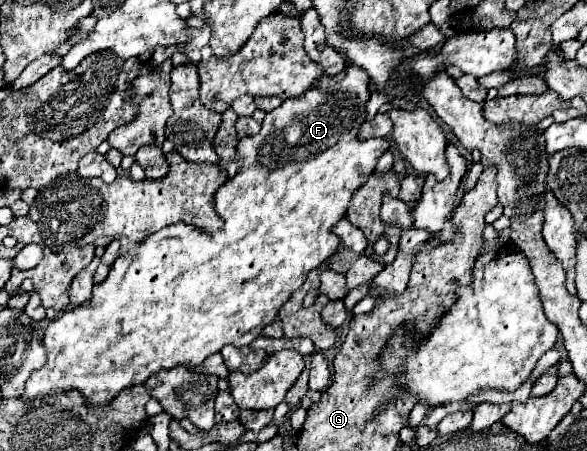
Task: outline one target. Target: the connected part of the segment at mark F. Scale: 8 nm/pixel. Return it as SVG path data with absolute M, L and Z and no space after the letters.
M350 65L346 67L342 73L334 75L334 77L322 77L322 83L318 89L310 89L310 93L302 95L302 97L294 97L294 99L284 99L282 105L270 113L266 113L266 119L262 121L262 129L256 137L244 137L240 139L238 147L236 147L236 153L242 155L240 159L240 171L228 179L214 196L215 210L224 225L216 231L216 233L200 233L200 229L196 227L188 227L184 223L174 223L170 227L164 227L160 229L158 233L152 233L150 237L146 237L142 241L142 245L138 249L132 249L130 253L122 255L116 259L116 263L110 267L110 273L108 277L94 285L94 291L92 291L92 297L88 303L82 303L78 305L76 309L70 309L66 313L62 313L58 319L54 319L48 327L46 327L46 333L44 333L44 347L46 347L46 353L48 353L48 359L44 363L42 369L36 369L26 385L24 385L24 395L20 397L22 401L32 401L36 397L42 397L42 395L50 395L50 393L58 393L58 391L80 391L86 405L90 407L106 407L110 405L110 401L126 387L132 387L132 385L142 385L146 383L146 379L160 371L160 369L170 369L170 367L176 367L176 365L200 365L206 357L210 357L212 353L218 353L222 347L226 345L234 345L234 347L246 347L250 345L260 333L262 329L276 317L278 309L282 307L284 301L288 301L288 297L302 285L302 281L306 279L308 271L320 267L324 263L326 257L330 257L336 249L338 249L338 243L340 239L332 233L332 227L346 215L346 209L348 209L348 203L350 203L350 197L352 193L366 183L366 179L370 177L370 173L376 169L376 161L378 157L388 151L390 143L386 139L366 139L366 141L358 141L356 139L356 131L358 127L364 123L364 105L368 101L368 73L356 65Z

